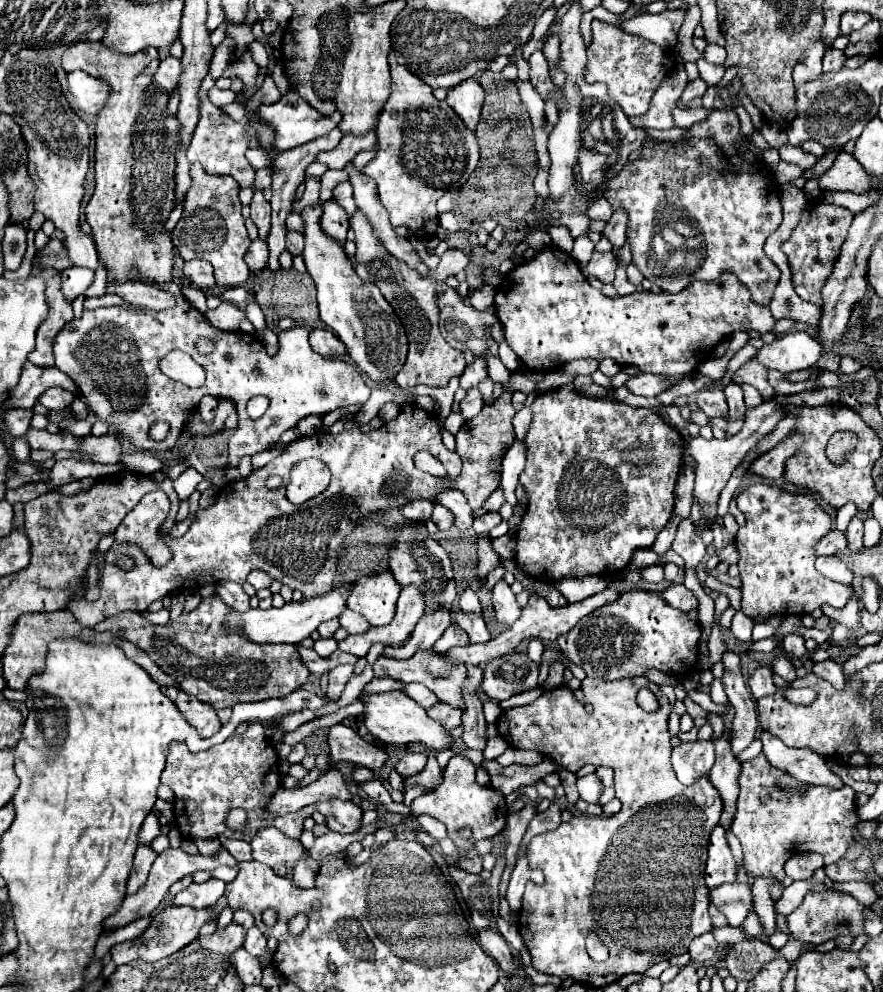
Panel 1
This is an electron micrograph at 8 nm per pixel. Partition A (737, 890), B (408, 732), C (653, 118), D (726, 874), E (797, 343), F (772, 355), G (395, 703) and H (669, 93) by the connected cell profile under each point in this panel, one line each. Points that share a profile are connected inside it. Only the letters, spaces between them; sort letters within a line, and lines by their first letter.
A
B G
C H
D
E F

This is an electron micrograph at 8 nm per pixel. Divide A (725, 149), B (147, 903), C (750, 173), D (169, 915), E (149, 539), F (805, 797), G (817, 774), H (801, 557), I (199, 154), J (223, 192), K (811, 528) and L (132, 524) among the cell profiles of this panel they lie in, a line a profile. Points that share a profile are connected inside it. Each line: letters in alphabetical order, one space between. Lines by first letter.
A C
B
D
E L
F
G
H K
I
J

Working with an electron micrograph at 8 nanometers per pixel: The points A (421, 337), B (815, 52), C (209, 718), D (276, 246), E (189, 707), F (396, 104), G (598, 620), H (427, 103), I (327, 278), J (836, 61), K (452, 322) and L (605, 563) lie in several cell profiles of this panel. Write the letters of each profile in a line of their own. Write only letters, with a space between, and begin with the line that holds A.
A
B
C E
D
F H
G
I
J
K
L

